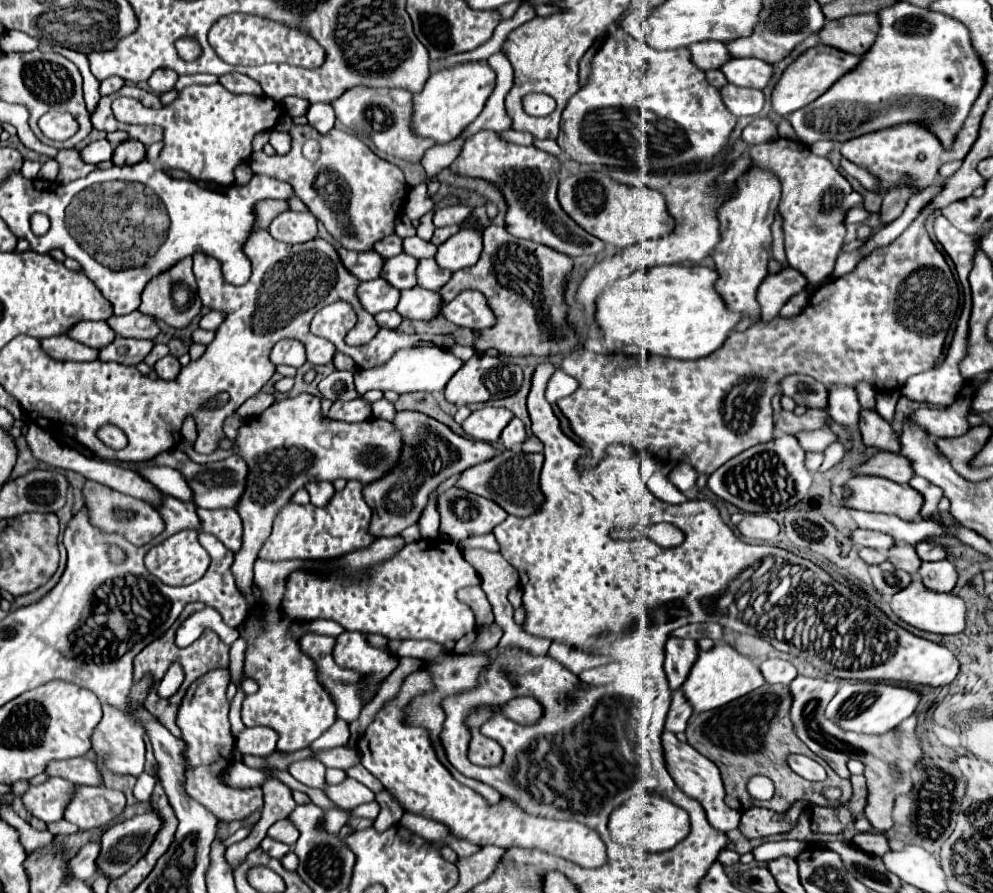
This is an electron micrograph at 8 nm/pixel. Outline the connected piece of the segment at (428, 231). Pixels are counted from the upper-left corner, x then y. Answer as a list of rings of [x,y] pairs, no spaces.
[[[435,208],[431,212],[427,212],[425,216],[419,218],[417,236],[423,238],[423,240],[431,240],[431,236],[433,236],[433,230],[435,230],[435,226],[433,226],[433,214],[435,214]]]

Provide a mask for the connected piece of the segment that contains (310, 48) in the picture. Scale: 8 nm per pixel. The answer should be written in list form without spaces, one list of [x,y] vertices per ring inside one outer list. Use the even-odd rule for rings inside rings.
[[[231,14],[215,22],[209,32],[209,42],[227,64],[259,66],[267,62],[287,62],[295,66],[315,68],[323,62],[323,48],[311,36],[301,34],[297,28],[287,28],[279,22],[249,14]]]

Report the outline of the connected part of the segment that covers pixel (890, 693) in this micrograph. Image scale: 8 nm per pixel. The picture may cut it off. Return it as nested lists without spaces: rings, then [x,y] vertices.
[[[847,682],[837,690],[833,700],[827,704],[825,716],[843,730],[851,730],[857,734],[885,734],[889,730],[895,730],[905,718],[909,718],[915,712],[917,702],[919,694],[909,688],[883,684],[883,682],[879,684]]]

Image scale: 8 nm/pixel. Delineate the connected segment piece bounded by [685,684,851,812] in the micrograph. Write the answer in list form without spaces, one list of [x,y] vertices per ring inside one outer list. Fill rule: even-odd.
[[[763,684],[761,688],[753,690],[751,694],[729,702],[723,710],[711,710],[711,712],[691,716],[687,730],[685,730],[687,742],[697,752],[701,752],[709,760],[713,760],[717,764],[717,768],[721,770],[727,806],[731,806],[735,810],[741,810],[741,808],[749,810],[751,806],[765,806],[765,808],[775,810],[775,812],[785,812],[795,800],[803,800],[803,798],[809,798],[809,800],[813,800],[815,804],[821,804],[821,806],[829,806],[829,804],[839,806],[839,804],[849,802],[849,798],[851,798],[849,780],[843,780],[831,768],[825,766],[827,780],[823,780],[823,782],[809,782],[809,780],[797,776],[789,768],[789,764],[787,764],[789,754],[813,756],[813,752],[793,734],[793,722],[789,718],[789,708],[791,708],[789,686]],[[755,774],[767,776],[775,782],[775,794],[773,794],[771,800],[757,802],[755,798],[751,798],[747,794],[745,784]],[[829,786],[835,786],[835,788],[841,790],[841,798],[837,802],[827,800],[823,796],[823,790],[829,788]]]

